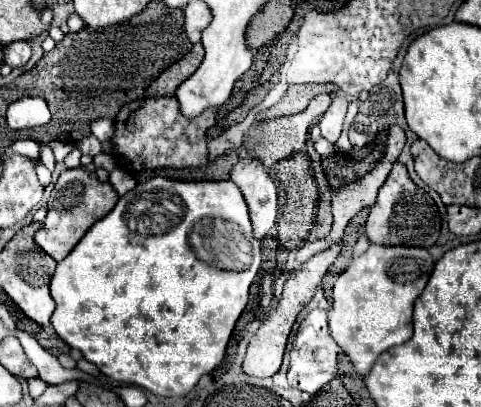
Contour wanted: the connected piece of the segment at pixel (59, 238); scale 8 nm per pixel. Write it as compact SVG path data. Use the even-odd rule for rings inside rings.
M84 168L64 170L58 178L58 182L52 188L52 194L48 198L48 214L44 220L44 226L36 232L34 242L56 262L66 258L70 250L78 244L78 240L88 232L88 228L104 218L118 202L116 190L108 182L100 182L96 174L90 174Z

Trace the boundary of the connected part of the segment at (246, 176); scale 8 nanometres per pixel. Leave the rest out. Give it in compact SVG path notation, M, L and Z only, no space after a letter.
M258 160L238 162L230 180L240 188L254 228L254 236L262 240L276 226L278 220L278 190L266 168Z

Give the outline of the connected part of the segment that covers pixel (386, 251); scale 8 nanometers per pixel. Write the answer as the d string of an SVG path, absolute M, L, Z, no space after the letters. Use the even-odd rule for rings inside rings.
M370 244L362 256L350 262L350 266L336 278L332 296L334 304L330 310L330 332L340 346L338 373L353 372L354 364L354 370L360 376L368 376L376 358L384 350L412 338L414 302L428 284L434 264L432 254L424 248L384 244ZM392 278L414 280L400 284Z

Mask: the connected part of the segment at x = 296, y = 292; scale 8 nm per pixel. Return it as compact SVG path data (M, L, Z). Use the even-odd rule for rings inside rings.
M338 242L336 246L330 246L328 250L324 250L320 254L314 254L306 264L302 264L298 270L290 272L290 276L284 284L284 292L282 292L282 298L280 298L278 306L268 314L268 318L262 322L262 326L258 328L258 332L254 334L254 338L248 344L248 352L246 352L246 358L244 358L244 364L242 364L246 374L258 376L258 378L268 378L268 376L274 376L280 370L286 340L288 340L288 334L292 330L292 324L294 324L296 316L300 314L300 310L312 300L312 296L316 292L316 286L322 282L328 266L340 254L340 248L342 248L342 244Z

